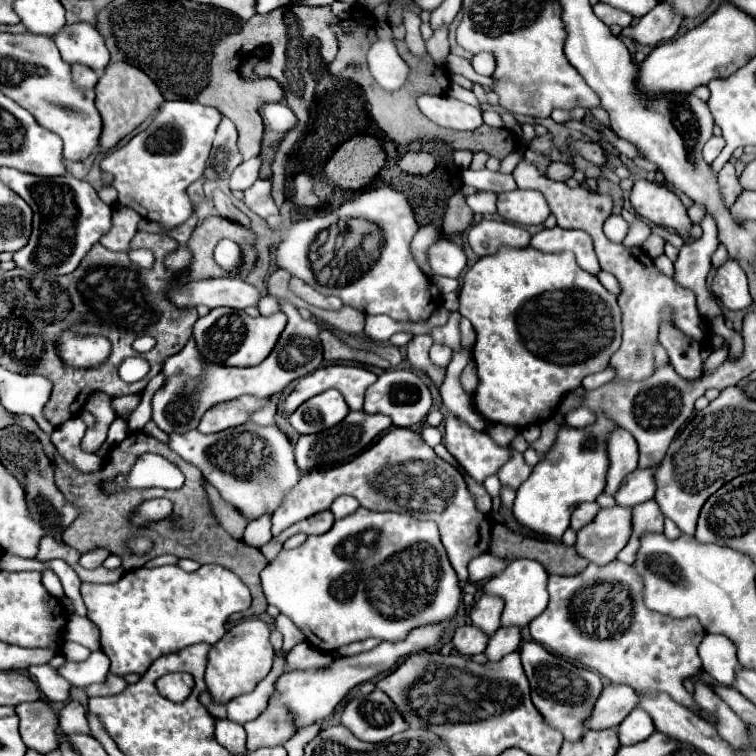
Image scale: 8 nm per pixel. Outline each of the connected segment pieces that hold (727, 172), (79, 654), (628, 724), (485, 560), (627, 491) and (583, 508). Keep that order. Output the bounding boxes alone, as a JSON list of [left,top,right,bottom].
[[719,164,743,204],[62,641,91,662],[617,708,655,746],[469,554,509,582],[615,468,657,506],[571,502,599,532]]

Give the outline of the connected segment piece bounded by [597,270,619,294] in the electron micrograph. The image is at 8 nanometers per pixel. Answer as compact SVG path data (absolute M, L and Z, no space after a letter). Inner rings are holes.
M601 270L601 272L597 274L597 278L599 278L599 282L601 282L609 292L613 292L613 294L617 294L617 292L619 292L619 282L617 282L617 278L615 278L613 274L609 274L609 272Z

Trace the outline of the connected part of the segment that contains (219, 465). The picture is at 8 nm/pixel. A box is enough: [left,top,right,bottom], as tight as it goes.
[169,422,299,520]

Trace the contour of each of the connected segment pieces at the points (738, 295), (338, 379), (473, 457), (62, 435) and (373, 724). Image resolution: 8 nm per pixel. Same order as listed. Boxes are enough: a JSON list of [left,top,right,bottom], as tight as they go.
[[713,260,751,310],[283,364,377,416],[445,414,513,482],[51,418,103,472],[341,690,409,742]]

